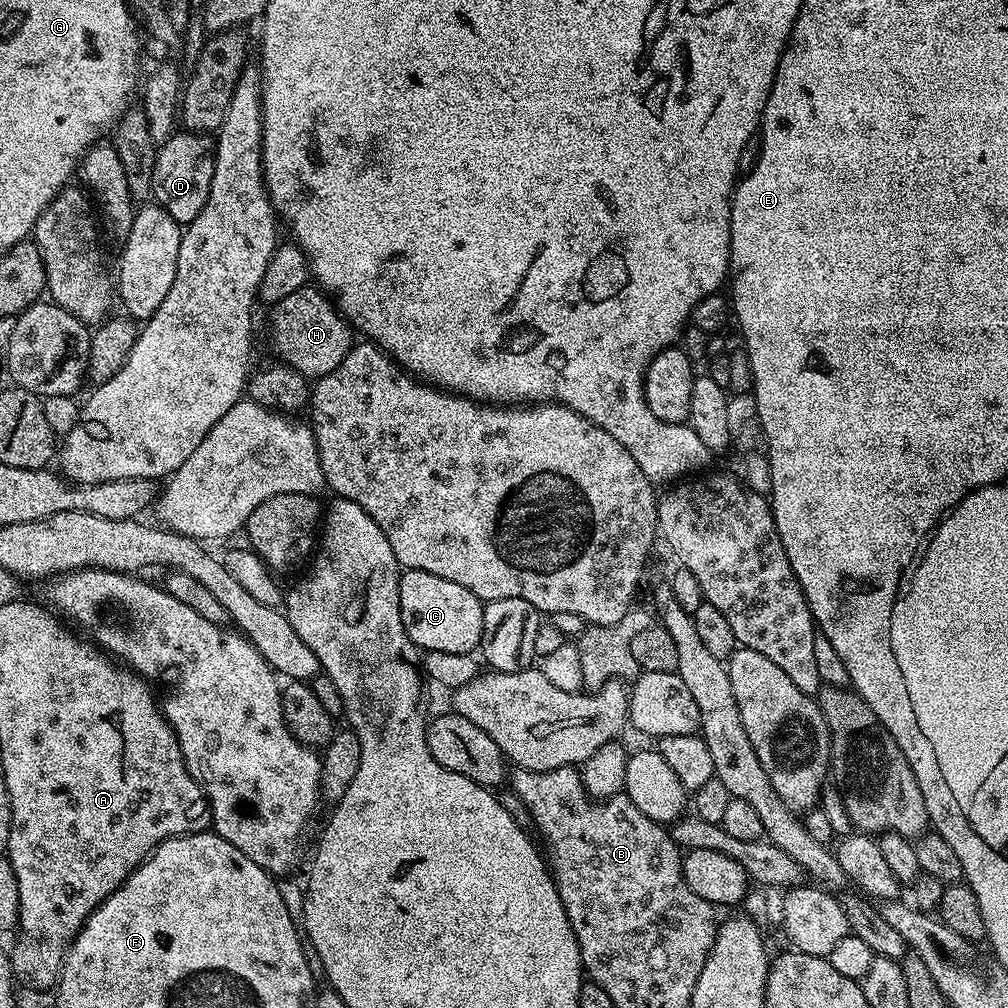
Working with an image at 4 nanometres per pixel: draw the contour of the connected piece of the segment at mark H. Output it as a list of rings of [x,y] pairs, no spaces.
[[[305,286],[282,302],[271,305],[272,312],[272,348],[277,352],[279,359],[287,364],[289,368],[298,370],[306,378],[319,378],[330,374],[346,358],[354,343],[354,329],[343,316],[340,309],[319,287]]]

